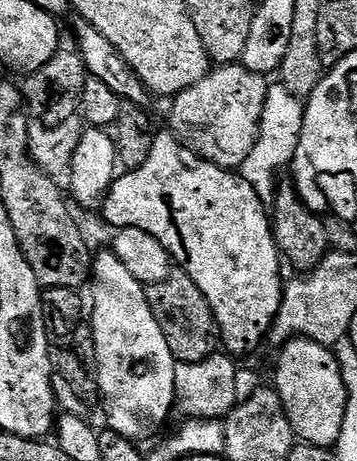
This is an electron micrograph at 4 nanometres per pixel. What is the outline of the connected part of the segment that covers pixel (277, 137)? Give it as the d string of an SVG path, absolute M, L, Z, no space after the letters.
M285 92L277 94L275 93L266 99L262 128L258 134L258 143L256 148L252 148L248 160L244 160L244 164L240 167L242 178L248 180L248 184L252 184L252 188L256 188L256 194L260 196L260 200L267 208L273 207L274 197L280 185L278 173L285 166L287 169L294 161L298 138L302 135L304 116L306 115L303 99Z

